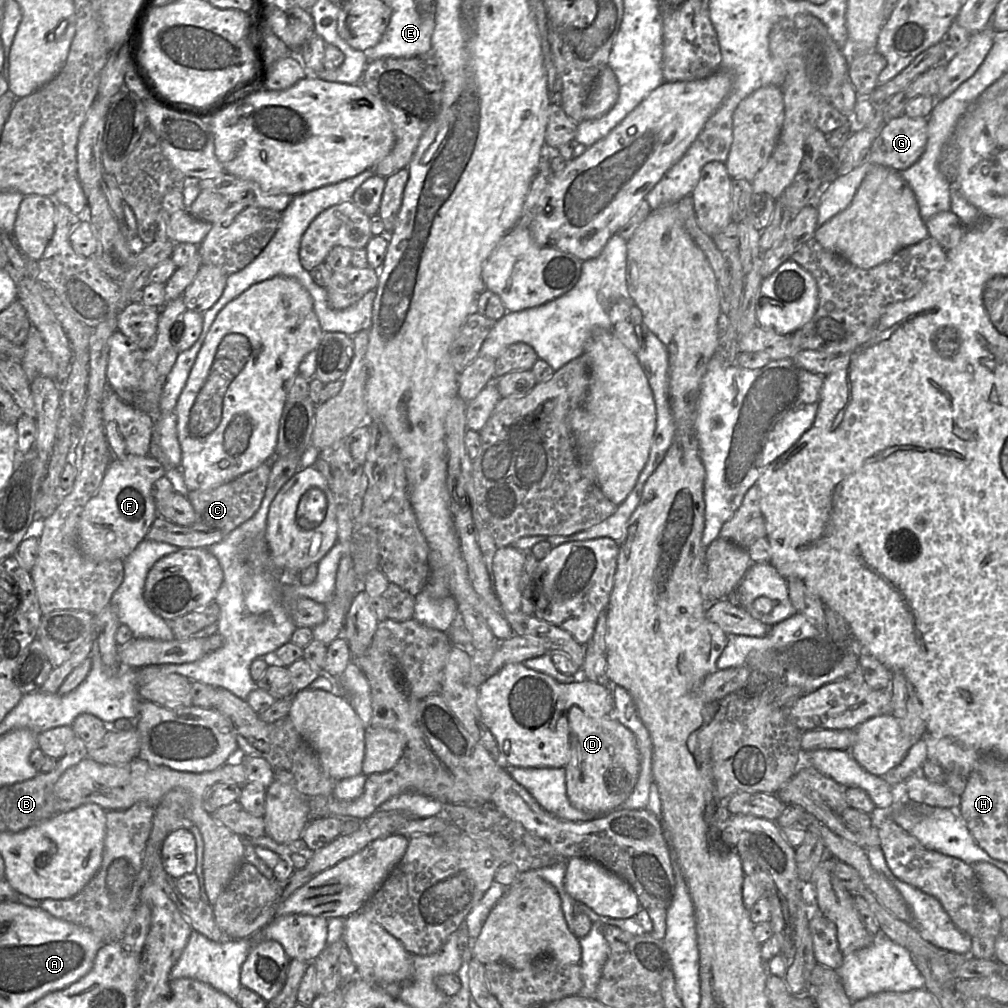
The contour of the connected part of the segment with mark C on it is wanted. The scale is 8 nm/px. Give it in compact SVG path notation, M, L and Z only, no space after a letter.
M265 462L232 481L209 489L188 491L186 497L193 506L195 520L189 526L174 524L157 516L145 539L164 542L179 548L206 547L222 541L232 530L250 519L261 505L265 494L271 462Z

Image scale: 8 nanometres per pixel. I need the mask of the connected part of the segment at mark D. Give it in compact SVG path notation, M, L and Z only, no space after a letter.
M579 707L568 711L570 756L565 766L566 794L572 806L597 816L611 813L632 793L640 772L640 754L633 733L614 716L589 717Z

